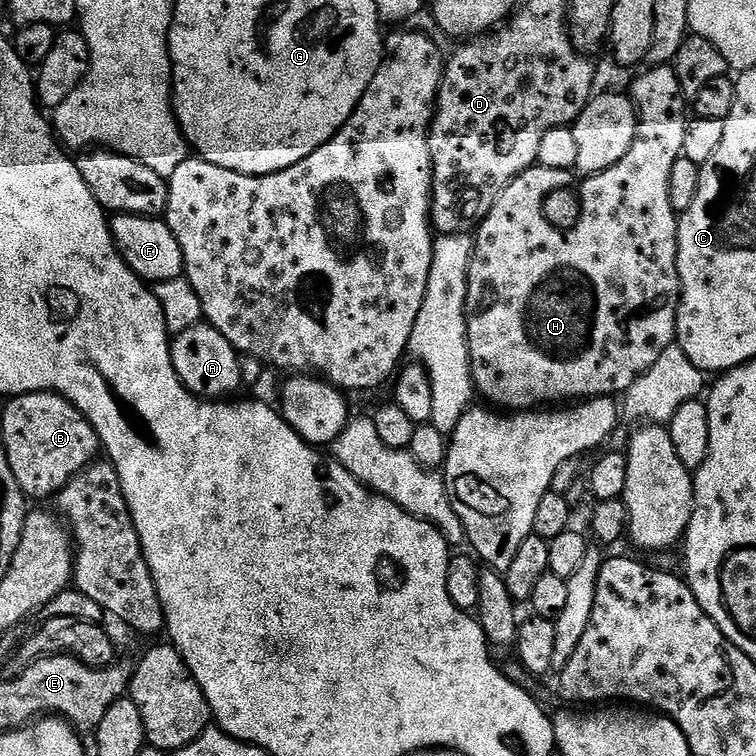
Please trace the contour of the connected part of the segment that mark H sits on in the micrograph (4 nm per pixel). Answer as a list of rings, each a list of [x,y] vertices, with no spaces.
[[[675,67],[649,68],[642,72],[641,76],[633,82],[632,92],[630,91],[630,99],[636,105],[638,113],[636,140],[630,146],[630,150],[626,150],[626,158],[622,158],[622,162],[610,166],[605,172],[599,172],[596,176],[589,176],[579,181],[581,183],[580,213],[576,216],[576,225],[573,228],[568,228],[563,232],[548,217],[548,199],[563,190],[564,183],[570,179],[569,173],[533,166],[527,168],[522,174],[511,177],[508,183],[501,187],[500,193],[485,211],[489,212],[485,216],[483,213],[475,229],[472,261],[468,275],[468,301],[466,302],[472,382],[475,391],[479,395],[481,392],[489,400],[487,403],[497,409],[536,410],[541,406],[555,405],[552,404],[555,400],[572,402],[577,398],[598,396],[612,398],[617,394],[623,394],[642,373],[650,370],[650,366],[654,366],[654,362],[658,362],[662,350],[666,350],[675,341],[676,315],[680,305],[680,279],[678,278],[678,226],[680,221],[674,206],[670,206],[670,170],[674,170],[674,162],[678,162],[678,158],[684,154],[682,138],[686,138],[689,117],[684,116],[686,100],[680,95]]]

